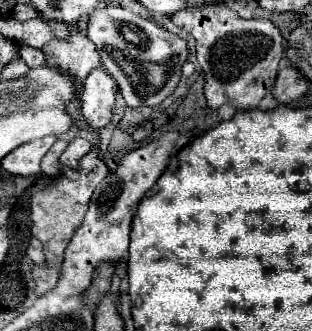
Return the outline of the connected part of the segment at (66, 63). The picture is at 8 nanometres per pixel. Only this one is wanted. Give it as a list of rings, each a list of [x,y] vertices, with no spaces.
[[[78,31],[72,33],[70,41],[52,41],[52,45],[44,45],[42,51],[48,57],[48,63],[74,75],[78,89],[88,73],[100,65],[100,57],[92,41]]]

